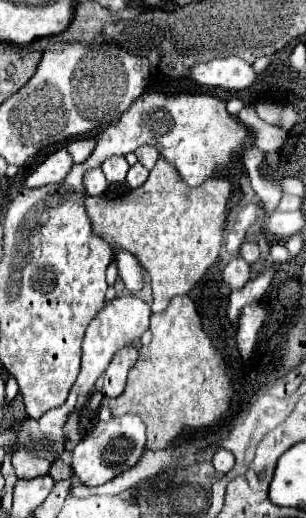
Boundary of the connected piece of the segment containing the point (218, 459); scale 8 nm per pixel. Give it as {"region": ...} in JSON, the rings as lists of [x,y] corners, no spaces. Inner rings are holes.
{"region":[[[220,448],[220,450],[214,454],[212,464],[214,464],[214,468],[216,468],[220,474],[226,474],[226,472],[230,472],[232,466],[234,466],[234,456],[232,456],[232,452]]]}

